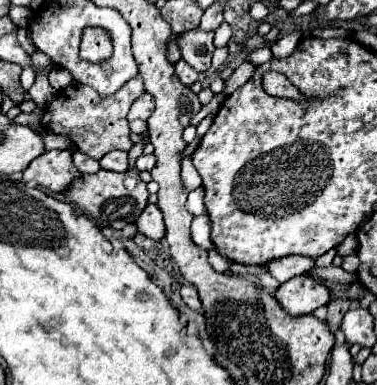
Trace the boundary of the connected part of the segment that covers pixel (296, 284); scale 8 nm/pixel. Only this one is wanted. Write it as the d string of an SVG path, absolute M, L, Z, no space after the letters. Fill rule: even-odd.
M307 274L295 276L289 282L281 284L281 288L273 296L291 316L313 314L317 308L327 306L331 302L329 288L323 282L309 278Z

